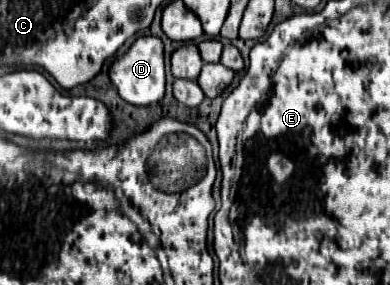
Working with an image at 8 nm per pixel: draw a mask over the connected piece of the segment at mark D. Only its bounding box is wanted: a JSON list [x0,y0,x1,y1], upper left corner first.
[109,36,165,106]

